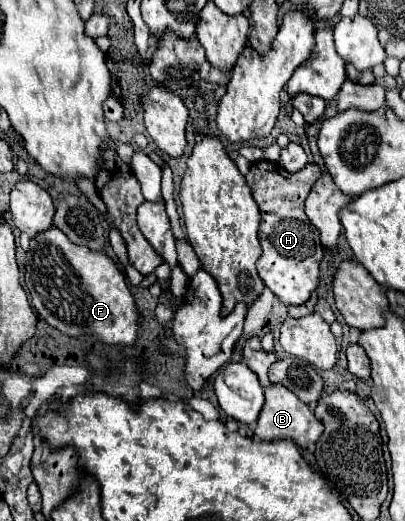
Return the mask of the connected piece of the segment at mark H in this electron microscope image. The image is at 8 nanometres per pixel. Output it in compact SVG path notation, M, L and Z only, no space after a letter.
M262 160L252 164L246 174L246 182L252 190L252 196L262 212L260 224L260 244L262 256L258 258L258 274L264 280L266 288L270 288L280 302L288 304L304 304L310 294L320 284L320 260L324 256L324 248L320 244L318 230L310 224L304 214L304 200L310 194L314 182L322 176L322 170L312 162L300 172L286 172L278 162Z

